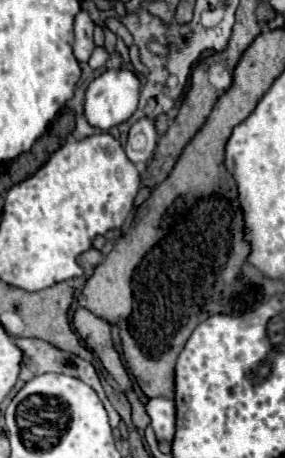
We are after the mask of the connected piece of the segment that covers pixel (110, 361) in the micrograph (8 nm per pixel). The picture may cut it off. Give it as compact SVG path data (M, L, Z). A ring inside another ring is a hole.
M76 307L74 325L80 331L80 335L86 339L88 347L100 357L106 371L116 379L120 389L126 393L126 397L128 397L128 401L132 405L132 421L134 421L134 425L140 431L146 429L146 425L150 425L150 417L146 413L144 403L140 403L134 387L132 387L130 375L128 375L128 371L126 371L126 367L124 367L124 363L120 359L120 353L114 349L112 325L106 319L90 313L84 307Z

